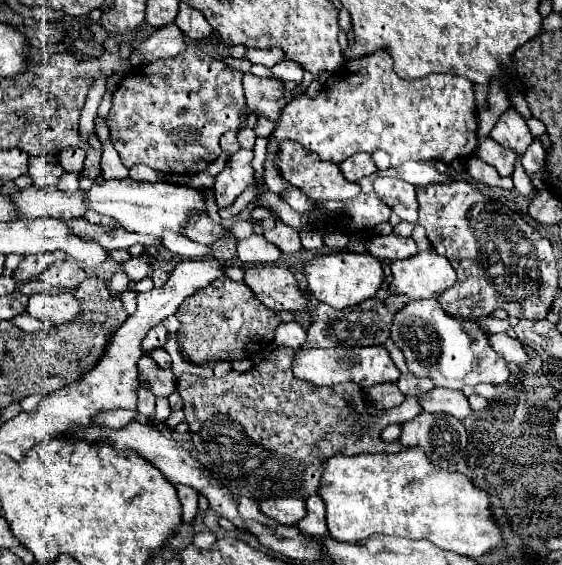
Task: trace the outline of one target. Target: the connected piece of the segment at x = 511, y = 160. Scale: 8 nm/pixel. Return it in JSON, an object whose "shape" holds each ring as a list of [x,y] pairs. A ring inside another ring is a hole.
{"shape":[[[490,136],[480,138],[480,144],[478,144],[476,154],[478,154],[478,158],[482,158],[486,164],[494,166],[494,168],[498,170],[500,177],[506,177],[513,174],[515,162],[518,158],[514,150],[502,148],[502,146],[496,144]]]}

